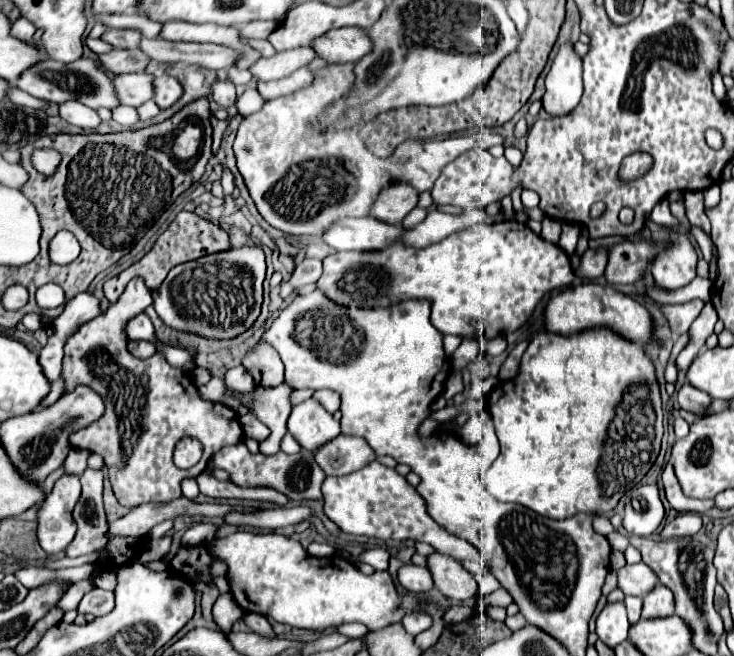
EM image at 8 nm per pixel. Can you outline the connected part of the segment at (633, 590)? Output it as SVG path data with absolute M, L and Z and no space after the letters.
M643 562L633 564L633 566L623 566L619 570L619 588L629 596L643 598L657 584L659 584L657 574L653 574L653 570L645 566Z

